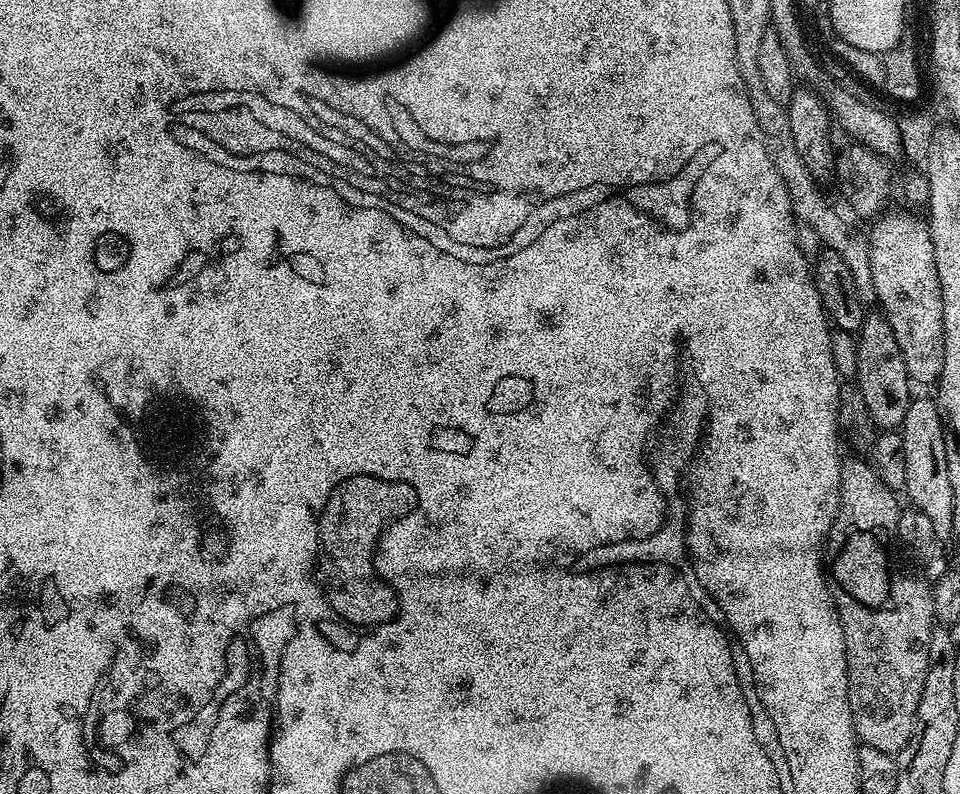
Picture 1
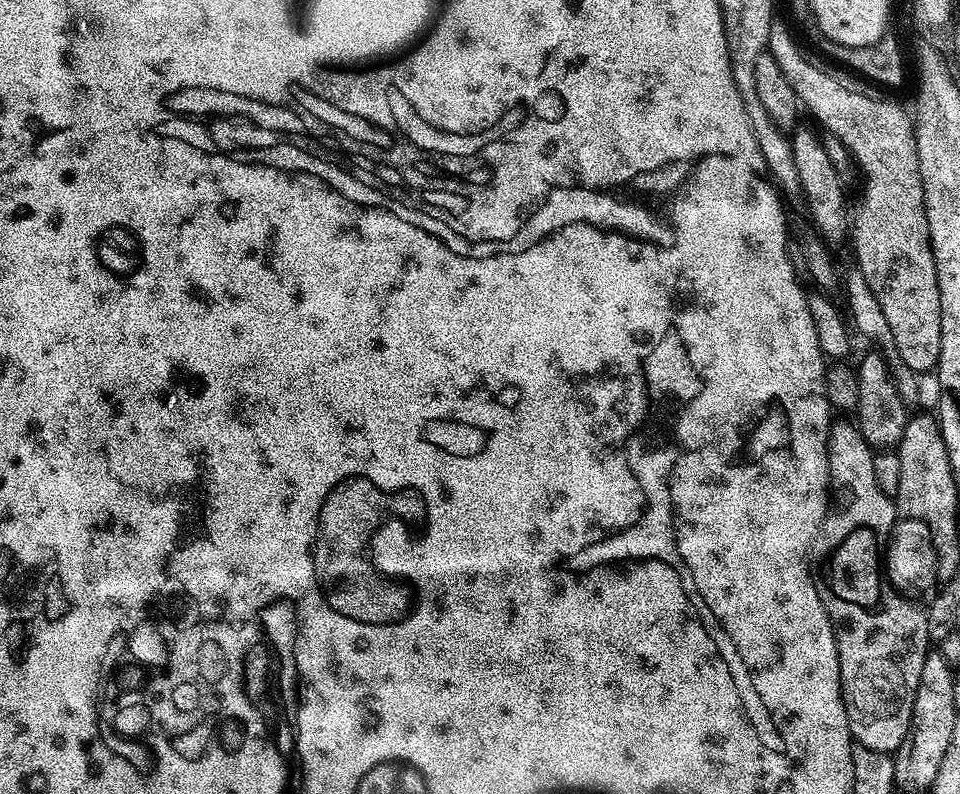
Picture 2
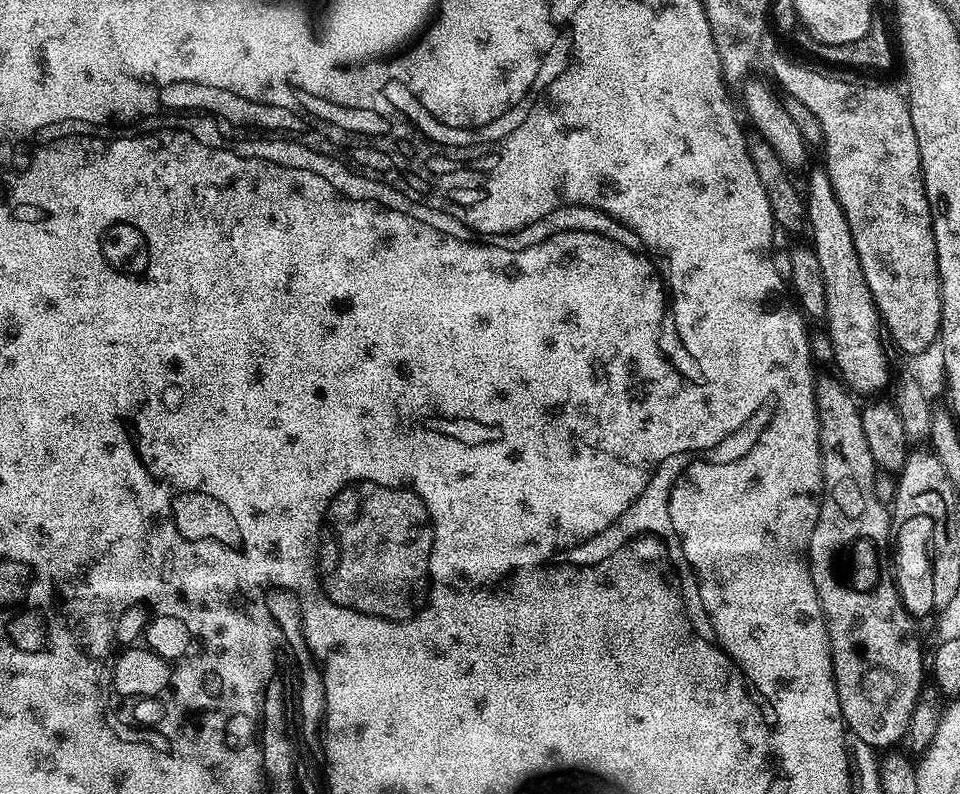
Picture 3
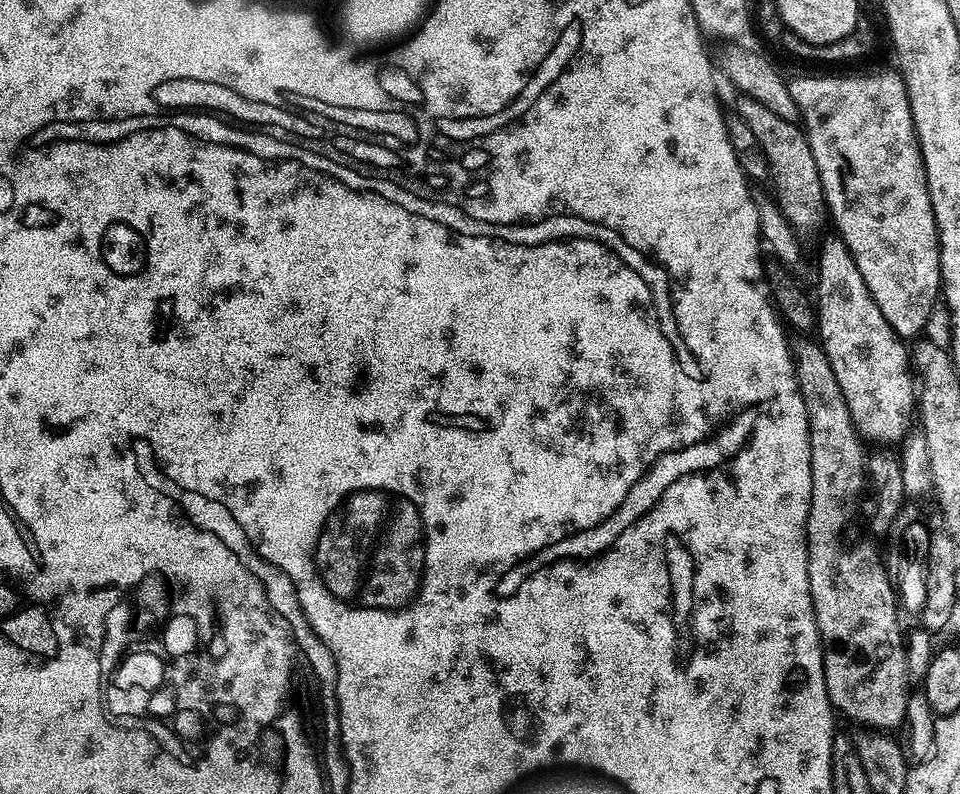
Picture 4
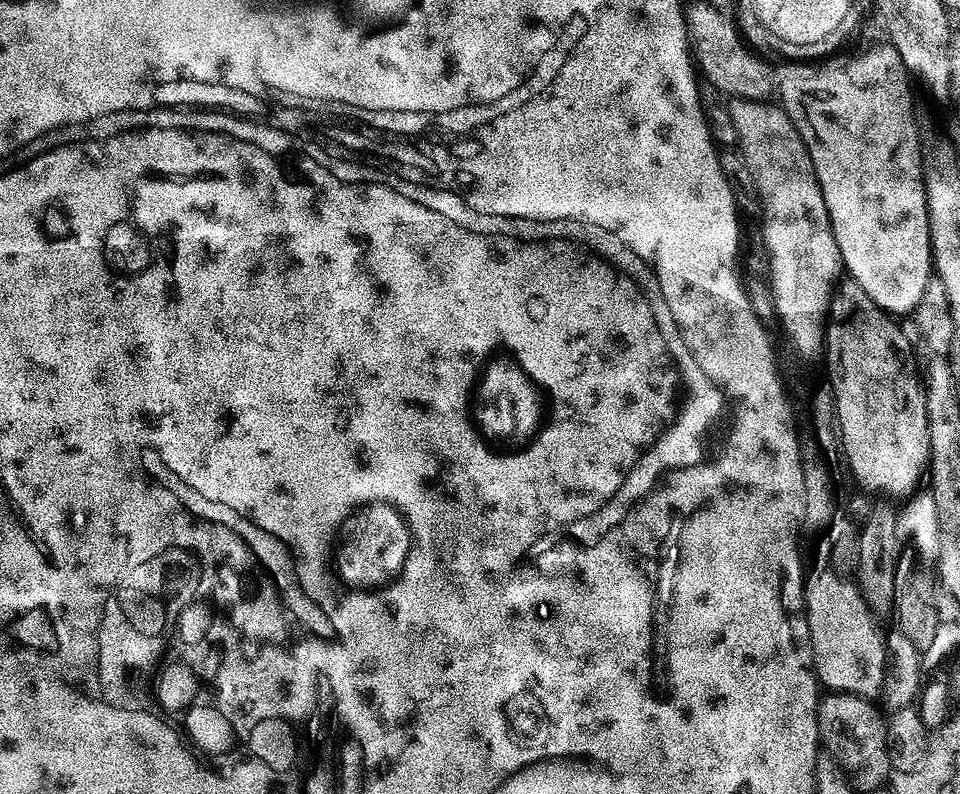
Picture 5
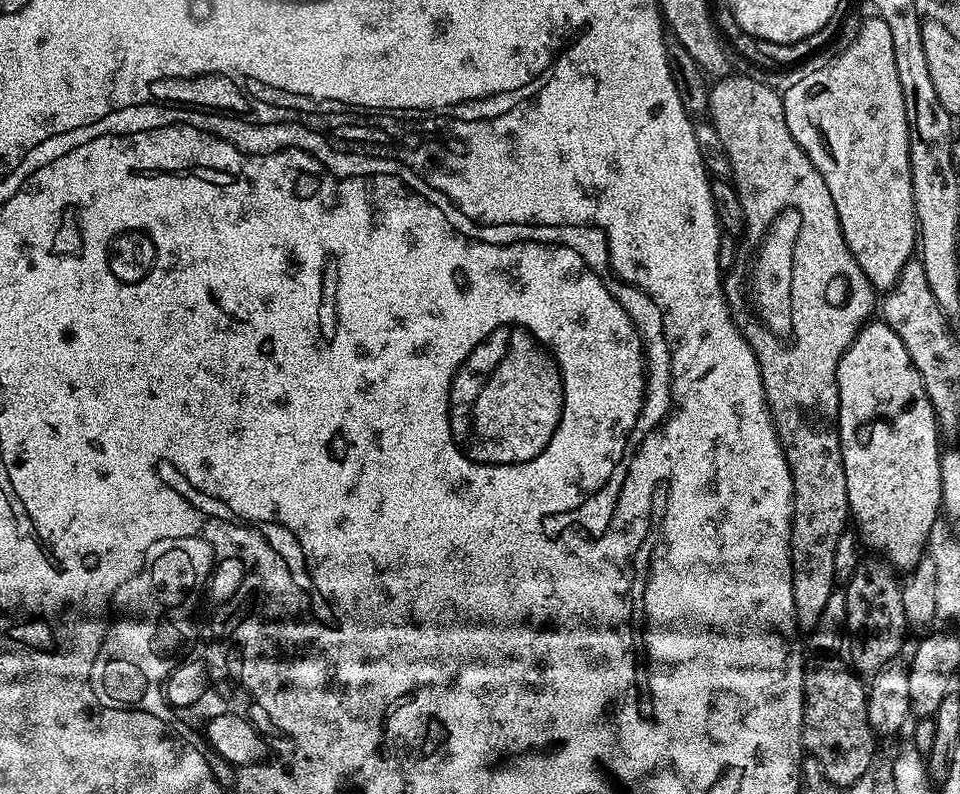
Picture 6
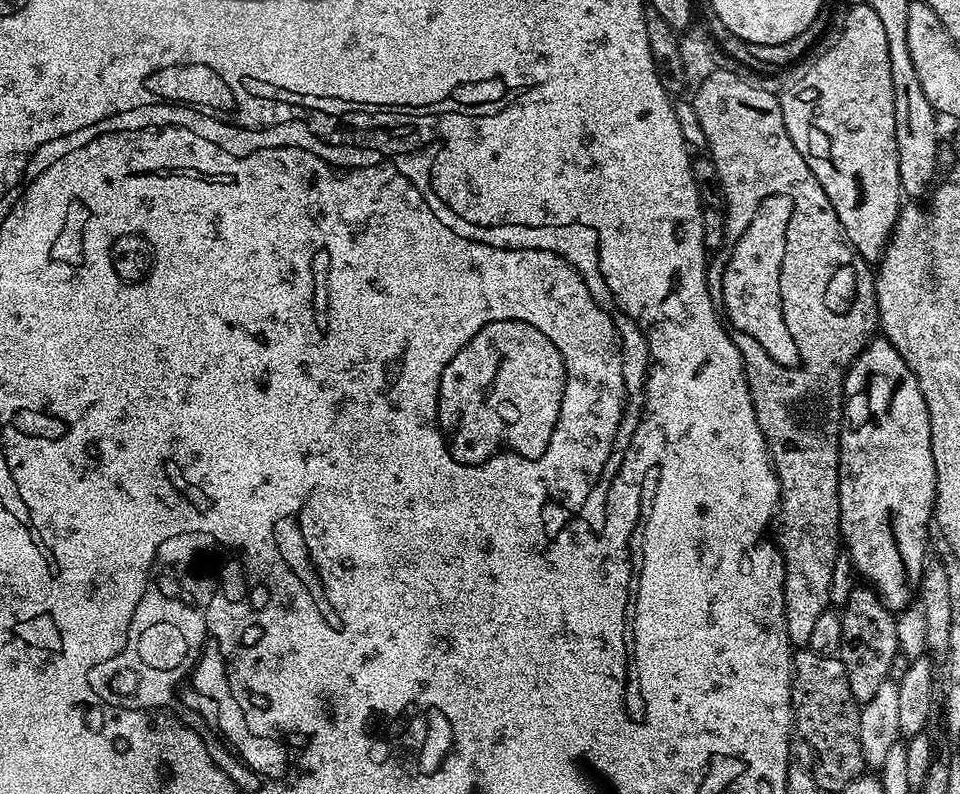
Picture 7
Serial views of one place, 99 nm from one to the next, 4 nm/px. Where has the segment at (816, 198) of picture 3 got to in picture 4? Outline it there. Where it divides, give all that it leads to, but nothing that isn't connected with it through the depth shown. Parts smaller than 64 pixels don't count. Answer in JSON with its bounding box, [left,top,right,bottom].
[814,238,918,446]

